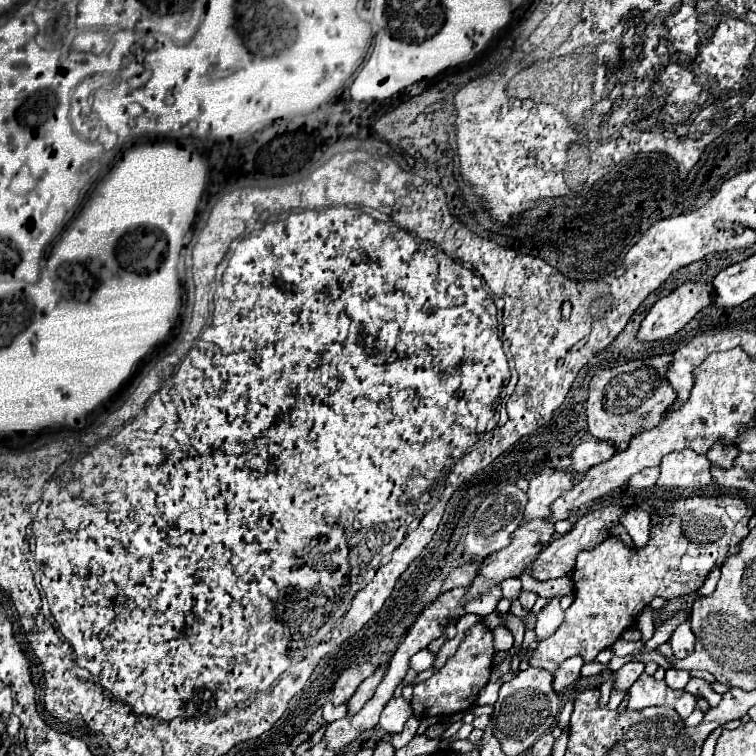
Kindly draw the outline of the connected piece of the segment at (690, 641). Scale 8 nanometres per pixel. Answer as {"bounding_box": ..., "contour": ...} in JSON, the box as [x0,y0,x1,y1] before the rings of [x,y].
{"bounding_box":[670,622,694,658],"contour":[[[682,622],[672,638],[670,638],[670,646],[672,646],[672,654],[676,658],[686,658],[692,654],[692,648],[694,648],[694,636],[692,636],[692,630],[690,630],[690,624],[688,622]]]}

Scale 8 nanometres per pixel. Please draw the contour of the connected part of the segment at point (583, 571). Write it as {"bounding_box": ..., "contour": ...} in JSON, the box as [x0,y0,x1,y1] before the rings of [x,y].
{"bounding_box":[530,496,754,674],"contour":[[[694,496],[694,498],[686,498],[686,500],[680,498],[670,502],[648,500],[648,502],[640,502],[638,506],[652,516],[648,544],[644,548],[636,548],[636,546],[626,546],[620,538],[606,538],[596,548],[578,554],[578,562],[572,572],[574,602],[564,612],[564,622],[560,624],[560,628],[546,640],[538,642],[538,648],[530,656],[530,666],[544,668],[550,674],[554,674],[564,660],[578,654],[582,654],[582,660],[592,662],[598,652],[610,648],[622,636],[624,630],[636,624],[638,614],[652,602],[652,598],[660,596],[664,600],[672,600],[700,590],[700,586],[704,584],[708,574],[718,566],[718,562],[722,566],[730,556],[740,552],[740,540],[748,536],[750,532],[748,522],[754,516],[754,510],[742,498],[732,498],[732,496],[718,496],[718,498]]]}

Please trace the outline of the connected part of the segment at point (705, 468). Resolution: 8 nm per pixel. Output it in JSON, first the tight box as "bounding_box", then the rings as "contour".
{"bounding_box":[658,450,712,488],"contour":[[[692,450],[672,452],[660,464],[658,486],[664,488],[702,488],[712,482],[710,462]]]}

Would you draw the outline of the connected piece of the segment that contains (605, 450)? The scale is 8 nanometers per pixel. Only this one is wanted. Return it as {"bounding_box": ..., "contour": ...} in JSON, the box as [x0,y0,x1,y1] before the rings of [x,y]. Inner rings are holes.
{"bounding_box":[572,440,616,474],"contour":[[[588,440],[576,446],[572,452],[572,470],[578,474],[584,474],[588,468],[610,460],[616,454],[616,446],[612,440]]]}

